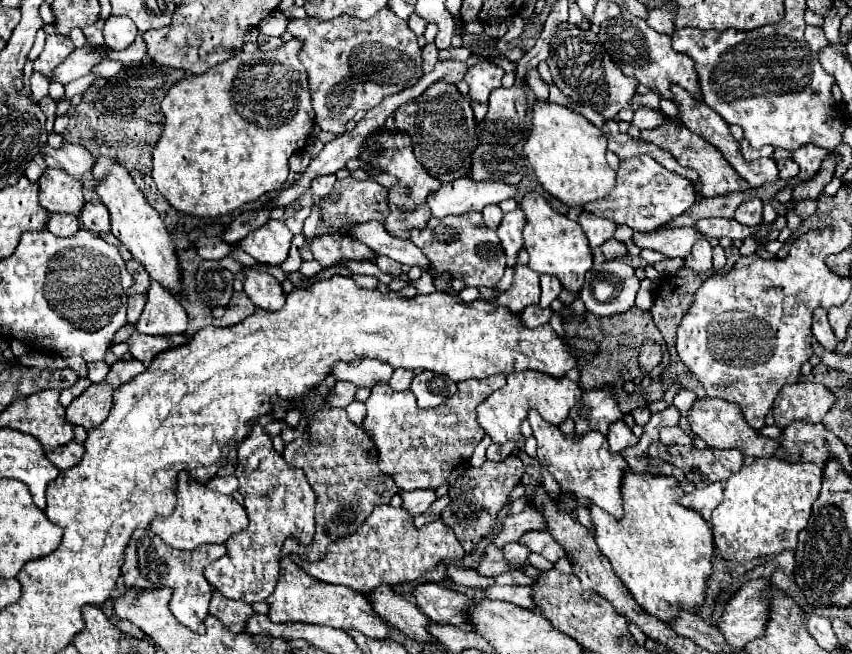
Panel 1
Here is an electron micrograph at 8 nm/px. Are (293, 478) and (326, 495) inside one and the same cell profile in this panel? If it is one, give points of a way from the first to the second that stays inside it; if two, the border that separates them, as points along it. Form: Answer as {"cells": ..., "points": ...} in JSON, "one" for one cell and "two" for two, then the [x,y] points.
{"cells":"two","points":[[315,533],[315,492],[309,485],[306,473],[302,472],[299,468],[291,467],[283,459],[282,455]]}

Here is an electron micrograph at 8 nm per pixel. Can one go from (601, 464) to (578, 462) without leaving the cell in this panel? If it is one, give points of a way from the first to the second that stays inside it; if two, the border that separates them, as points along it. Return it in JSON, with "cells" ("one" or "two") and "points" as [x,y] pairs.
{"cells":"one","points":[[589,462]]}

